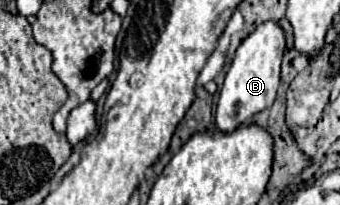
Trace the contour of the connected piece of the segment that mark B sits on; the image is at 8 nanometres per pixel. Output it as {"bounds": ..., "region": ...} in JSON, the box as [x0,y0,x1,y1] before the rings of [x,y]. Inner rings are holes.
{"bounds":[216,22,286,132],"region":[[[262,22],[252,34],[248,34],[234,52],[232,64],[224,78],[216,106],[216,126],[222,132],[232,132],[240,124],[248,122],[256,112],[268,108],[280,84],[280,64],[286,50],[286,32],[276,22]]]}

